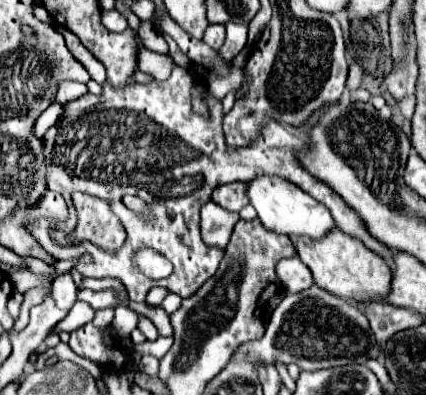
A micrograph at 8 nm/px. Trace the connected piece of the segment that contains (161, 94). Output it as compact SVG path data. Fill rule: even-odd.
M174 66L172 76L162 84L158 84L158 82L152 82L152 84L146 84L146 86L144 84L132 84L132 88L124 88L120 92L116 92L110 84L104 84L102 96L86 94L86 96L66 104L64 114L60 116L62 122L58 122L56 126L52 126L44 134L44 156L48 160L48 188L54 190L54 192L60 192L66 198L66 202L70 202L70 194L76 192L76 190L110 200L112 206L118 210L118 218L124 224L124 228L128 232L128 238L118 252L100 250L92 242L60 246L50 238L50 228L52 226L48 226L48 220L40 220L36 224L30 224L30 232L36 236L36 240L40 240L40 244L44 246L46 252L50 252L56 260L72 260L72 258L78 258L84 252L88 252L94 258L94 262L92 264L76 264L76 270L86 278L118 278L126 286L128 296L134 302L144 302L144 296L148 294L148 290L152 286L162 286L162 288L166 288L166 290L170 290L170 292L174 292L182 298L188 298L188 296L196 294L196 290L210 276L214 276L214 272L218 270L218 264L224 256L222 248L204 244L204 240L200 236L200 208L210 200L212 190L216 186L232 182L232 180L250 182L258 176L280 176L280 178L296 184L304 192L308 192L318 202L326 204L326 208L330 208L330 212L336 220L336 226L344 234L362 240L366 248L370 248L372 252L380 254L386 260L392 260L394 252L386 244L376 240L366 230L362 218L356 216L356 212L352 208L348 208L348 204L328 184L314 178L300 164L300 160L296 158L296 152L302 152L304 148L308 148L308 142L304 138L298 138L298 136L290 134L282 124L272 120L264 128L262 136L252 146L238 148L238 150L228 150L228 146L224 142L224 132L222 132L222 104L218 100L214 100L214 104L210 104L210 110L212 110L210 118L202 118L202 116L194 114L192 104L190 104L192 86L194 86L194 80L192 80L190 72L186 68ZM120 194L134 194L134 196L142 198L144 202L148 202L148 206L152 210L152 218L144 220L138 214L130 214L126 210L126 206L120 202ZM140 248L152 248L158 254L166 256L174 264L174 272L166 280L152 280L152 278L146 278L144 274L140 274L132 264L132 258Z

